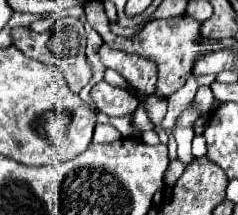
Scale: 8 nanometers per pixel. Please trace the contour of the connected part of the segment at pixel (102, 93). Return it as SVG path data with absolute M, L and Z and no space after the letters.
M97 82L91 88L91 100L97 110L107 116L127 116L137 110L137 98L127 90L109 86L107 82Z

